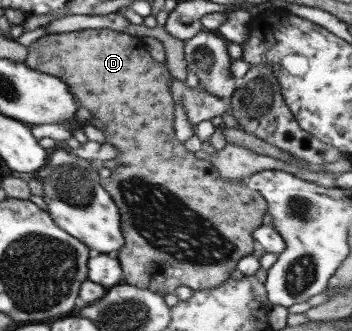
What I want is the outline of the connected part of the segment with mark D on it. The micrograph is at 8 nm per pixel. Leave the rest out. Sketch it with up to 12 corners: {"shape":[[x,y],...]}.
{"shape":[[110,29],[23,63],[119,148],[121,282],[217,288],[266,201],[183,148],[163,62]]}

